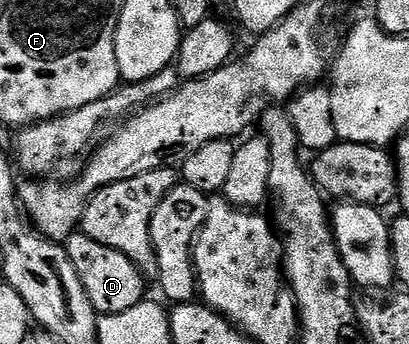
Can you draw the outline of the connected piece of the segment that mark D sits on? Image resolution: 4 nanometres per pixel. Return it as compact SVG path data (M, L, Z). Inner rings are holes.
M79 230L68 237L66 247L70 262L74 262L74 270L78 272L78 278L82 280L82 286L97 313L125 312L138 306L140 301L145 299L145 273L141 272L134 262L130 262L126 254L110 250L110 246L102 246L102 242L94 242L94 238Z

